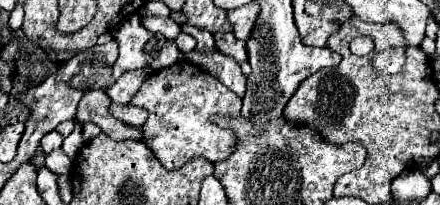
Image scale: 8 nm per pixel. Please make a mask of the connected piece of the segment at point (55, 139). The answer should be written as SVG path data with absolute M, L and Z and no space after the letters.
M53 130L53 132L49 132L49 134L43 136L43 140L41 140L41 148L45 150L45 154L49 154L51 150L61 148L61 142L63 142L63 136L61 136L57 130Z

